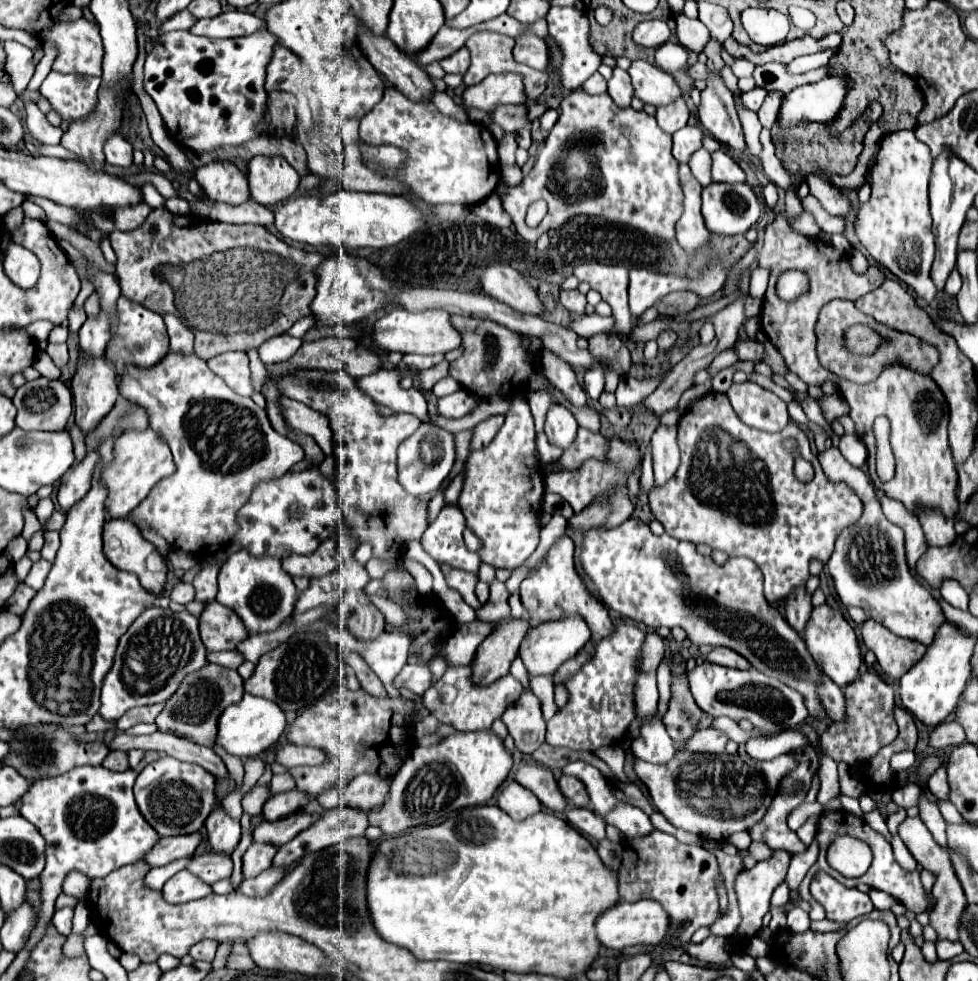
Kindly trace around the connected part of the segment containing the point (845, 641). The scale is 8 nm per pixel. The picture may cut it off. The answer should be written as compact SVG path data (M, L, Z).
M821 605L813 609L811 621L805 629L805 643L809 653L813 655L815 663L823 669L825 675L829 675L837 685L839 683L851 683L859 677L859 667L861 667L861 649L857 643L857 635L853 627L843 619L839 611L835 611L829 605Z

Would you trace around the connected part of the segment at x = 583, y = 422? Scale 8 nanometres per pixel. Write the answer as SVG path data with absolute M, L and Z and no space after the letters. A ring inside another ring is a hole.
M587 407L587 409L571 409L575 415L577 415L577 423L581 425L581 427L585 427L585 429L589 429L591 433L601 433L601 429L603 429L603 425L601 425L601 417L599 417L599 413L595 411L595 409L591 409L591 407Z

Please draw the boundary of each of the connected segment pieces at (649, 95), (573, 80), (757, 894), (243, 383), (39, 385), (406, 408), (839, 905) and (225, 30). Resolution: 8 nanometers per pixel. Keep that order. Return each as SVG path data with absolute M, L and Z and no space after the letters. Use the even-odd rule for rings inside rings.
M645 59L631 61L627 73L631 75L635 97L639 97L643 103L651 103L657 107L671 103L675 97L681 97L681 89L673 81L673 77L659 67L653 67Z
M551 7L547 13L547 23L549 23L549 35L555 39L559 51L563 53L561 67L559 67L559 87L563 91L573 91L581 87L601 65L601 57L591 49L589 43L589 19L583 11L575 7Z
M773 851L773 857L767 861L759 861L753 869L743 869L737 873L735 877L735 895L737 895L737 903L739 903L739 911L741 911L741 923L737 927L737 931L731 935L733 941L739 941L737 947L745 947L749 939L753 939L759 929L761 929L761 919L763 915L769 911L769 899L771 893L775 891L775 887L785 879L787 875L787 867L789 867L789 859L791 855L785 851Z
M243 351L233 353L221 353L217 357L211 357L207 361L209 369L219 375L237 395L251 397L255 391L251 381L251 369L249 369L249 357Z
M39 377L35 381L27 381L17 389L13 403L17 407L15 425L25 431L63 431L69 417L73 415L73 393L61 379L49 381L45 377Z
M381 369L373 375L355 379L355 383L375 403L387 405L401 413L411 413L411 415L419 417L423 423L431 423L431 417L427 411L427 401L423 397L423 393L415 387L411 387L409 391L401 389L399 379L401 379L401 375L397 369Z
M823 871L813 877L811 893L825 907L827 919L831 921L851 921L873 911L873 903L867 893L861 893L859 889L847 889Z
M227 11L211 19L199 19L189 31L193 35L205 35L211 39L229 39L251 35L265 27L265 21L247 11Z

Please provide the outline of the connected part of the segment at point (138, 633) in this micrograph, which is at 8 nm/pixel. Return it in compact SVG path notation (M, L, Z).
M151 607L145 609L135 623L127 629L127 633L121 637L115 661L111 671L107 673L103 681L103 691L101 691L101 709L99 715L105 721L117 721L123 713L127 713L131 707L137 705L153 705L153 703L163 703L167 701L179 687L185 675L201 669L207 663L205 659L205 645L199 639L197 631L197 617L189 615L187 611L173 613L171 609L161 609L161 607Z

